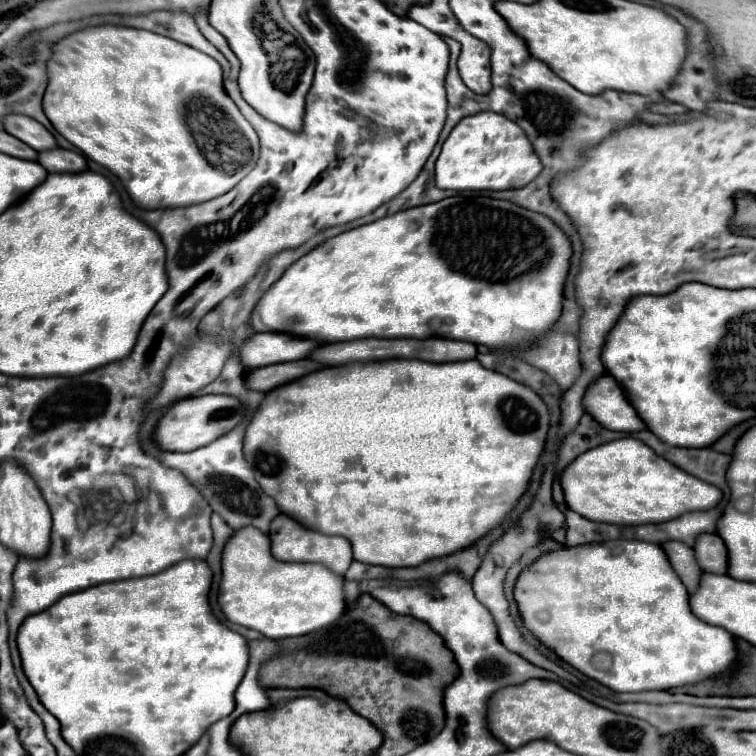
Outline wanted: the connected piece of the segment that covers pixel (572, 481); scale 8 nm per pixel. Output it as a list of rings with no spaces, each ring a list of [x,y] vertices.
[[[622,437],[578,455],[562,471],[560,485],[566,505],[572,507],[572,511],[590,521],[616,525],[664,523],[686,511],[712,509],[722,499],[718,487],[658,457],[648,445],[634,437]]]

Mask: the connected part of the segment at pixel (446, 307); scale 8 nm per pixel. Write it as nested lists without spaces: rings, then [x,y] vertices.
[[[448,197],[436,203],[412,207],[398,211],[394,215],[386,215],[378,221],[372,221],[368,225],[354,227],[350,231],[344,231],[332,239],[326,239],[318,247],[314,247],[310,253],[300,257],[292,267],[284,271],[284,275],[272,283],[252,309],[252,319],[248,325],[256,333],[286,333],[296,335],[304,339],[316,339],[318,343],[336,343],[336,341],[352,341],[352,339],[364,339],[364,337],[382,337],[382,339],[394,339],[394,337],[414,337],[414,339],[426,339],[426,337],[446,337],[446,339],[460,339],[470,341],[474,345],[486,345],[490,349],[522,349],[538,339],[538,335],[544,335],[556,323],[562,311],[562,289],[564,279],[568,273],[570,263],[570,241],[568,237],[544,215],[522,209],[510,201],[498,201],[490,197]]]

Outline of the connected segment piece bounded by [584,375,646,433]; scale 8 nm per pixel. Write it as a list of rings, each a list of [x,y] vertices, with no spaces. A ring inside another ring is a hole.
[[[602,375],[596,383],[592,383],[592,389],[584,395],[584,411],[596,417],[602,427],[612,431],[632,433],[646,429],[612,375]]]

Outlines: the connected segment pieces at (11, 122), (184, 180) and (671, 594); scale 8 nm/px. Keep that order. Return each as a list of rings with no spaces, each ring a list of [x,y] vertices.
[[[6,115],[4,117],[4,129],[14,135],[16,139],[28,143],[34,151],[46,151],[56,147],[54,135],[36,119],[26,115]]]
[[[98,25],[98,27],[86,27],[76,33],[70,33],[70,35],[62,37],[58,43],[54,43],[52,57],[48,59],[46,67],[48,67],[48,87],[44,93],[44,113],[52,121],[54,129],[62,137],[66,137],[72,145],[76,145],[82,153],[86,153],[92,161],[96,161],[102,167],[106,167],[108,171],[112,171],[124,183],[124,187],[130,191],[130,197],[134,199],[134,203],[142,209],[186,207],[192,203],[202,203],[202,201],[214,199],[214,197],[230,191],[258,161],[258,153],[260,153],[258,135],[256,135],[254,127],[244,119],[244,115],[240,113],[236,103],[232,103],[232,99],[224,91],[222,67],[218,65],[218,61],[204,55],[202,51],[196,51],[194,47],[188,47],[180,41],[172,41],[170,37],[162,37],[158,33],[144,31],[144,29],[132,29],[132,27],[122,27],[122,25]]]
[[[618,539],[612,543],[584,543],[584,547],[560,547],[556,551],[544,553],[542,557],[538,557],[534,563],[530,563],[528,567],[522,569],[522,573],[516,579],[514,585],[514,599],[518,603],[518,613],[522,617],[522,623],[528,631],[532,631],[532,635],[546,645],[548,649],[552,649],[560,659],[564,659],[566,663],[570,663],[574,669],[578,669],[580,673],[584,673],[586,677],[606,685],[612,691],[660,691],[660,689],[670,689],[670,687],[680,687],[686,683],[694,683],[700,679],[708,679],[714,677],[726,669],[732,667],[732,663],[736,661],[736,647],[734,647],[734,639],[728,631],[724,631],[722,627],[712,627],[704,621],[700,621],[688,605],[688,591],[684,591],[684,585],[680,583],[678,575],[672,571],[668,557],[664,555],[664,551],[660,549],[660,545],[654,543],[646,543],[646,541],[626,541],[626,539]]]

